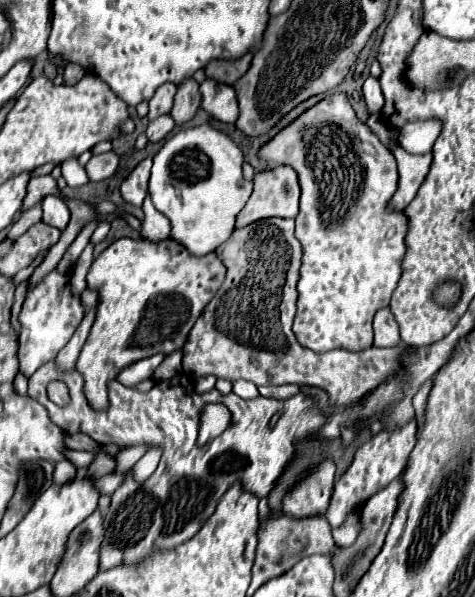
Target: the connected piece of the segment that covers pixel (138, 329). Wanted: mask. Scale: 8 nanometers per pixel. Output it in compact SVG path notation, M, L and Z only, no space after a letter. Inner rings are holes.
M121 237L113 241L99 257L95 257L87 273L87 287L97 291L99 303L95 309L95 323L77 361L77 371L85 379L85 393L91 407L107 407L107 381L115 379L123 367L155 353L171 355L173 351L179 351L187 341L187 335L199 319L203 307L217 293L223 279L225 265L217 259L215 253L207 253L201 257L191 255L181 243L175 243L175 239L171 237L163 241Z

